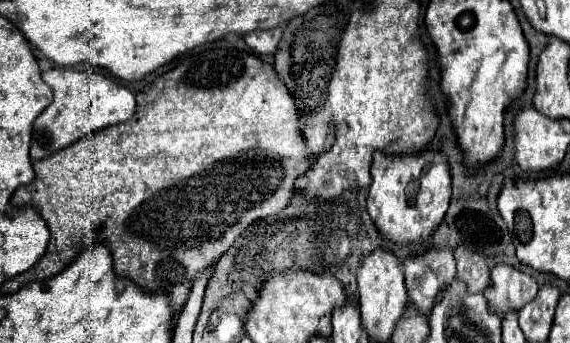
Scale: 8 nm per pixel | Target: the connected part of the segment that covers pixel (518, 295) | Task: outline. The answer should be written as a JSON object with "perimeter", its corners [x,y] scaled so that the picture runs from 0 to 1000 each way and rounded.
{"perimeter":[[[875,764],[861,787],[861,822],[851,840],[851,869],[865,910],[889,915],[893,904],[914,904],[946,845],[942,816],[886,764]]]}

